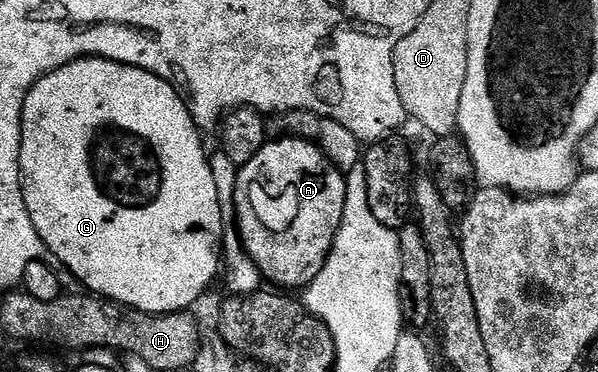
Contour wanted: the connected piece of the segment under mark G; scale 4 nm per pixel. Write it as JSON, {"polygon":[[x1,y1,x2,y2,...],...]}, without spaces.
{"polygon":[[85,56,61,68,48,72,28,92,22,110,22,142,20,143,20,185,24,187,26,210,30,210,30,222,48,247,51,259,65,264,89,293,111,300,125,308,137,308,140,312,159,314,183,312,200,300,200,295,212,284,222,268,222,241,226,219,220,209,220,188,212,173,212,164,204,153,200,141,201,129,197,128,184,97,170,82,158,78,141,68,104,60,100,56]]}

